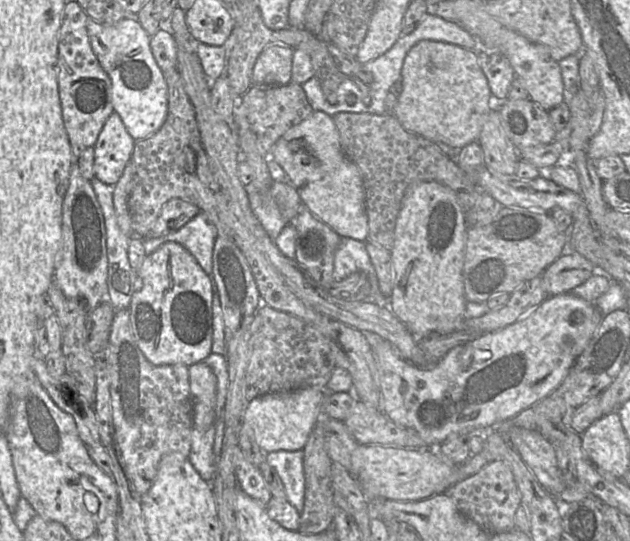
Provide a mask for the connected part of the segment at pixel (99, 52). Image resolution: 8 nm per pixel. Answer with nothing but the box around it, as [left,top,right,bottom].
[87,17,168,140]

